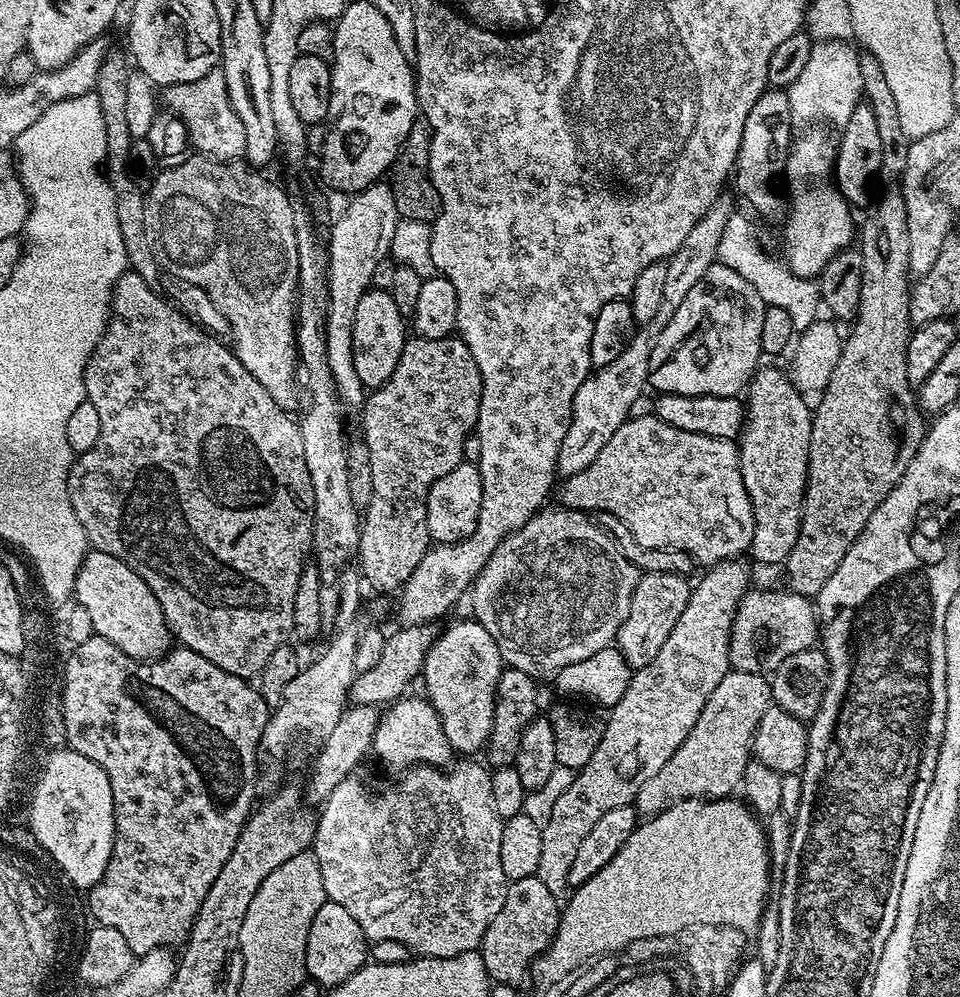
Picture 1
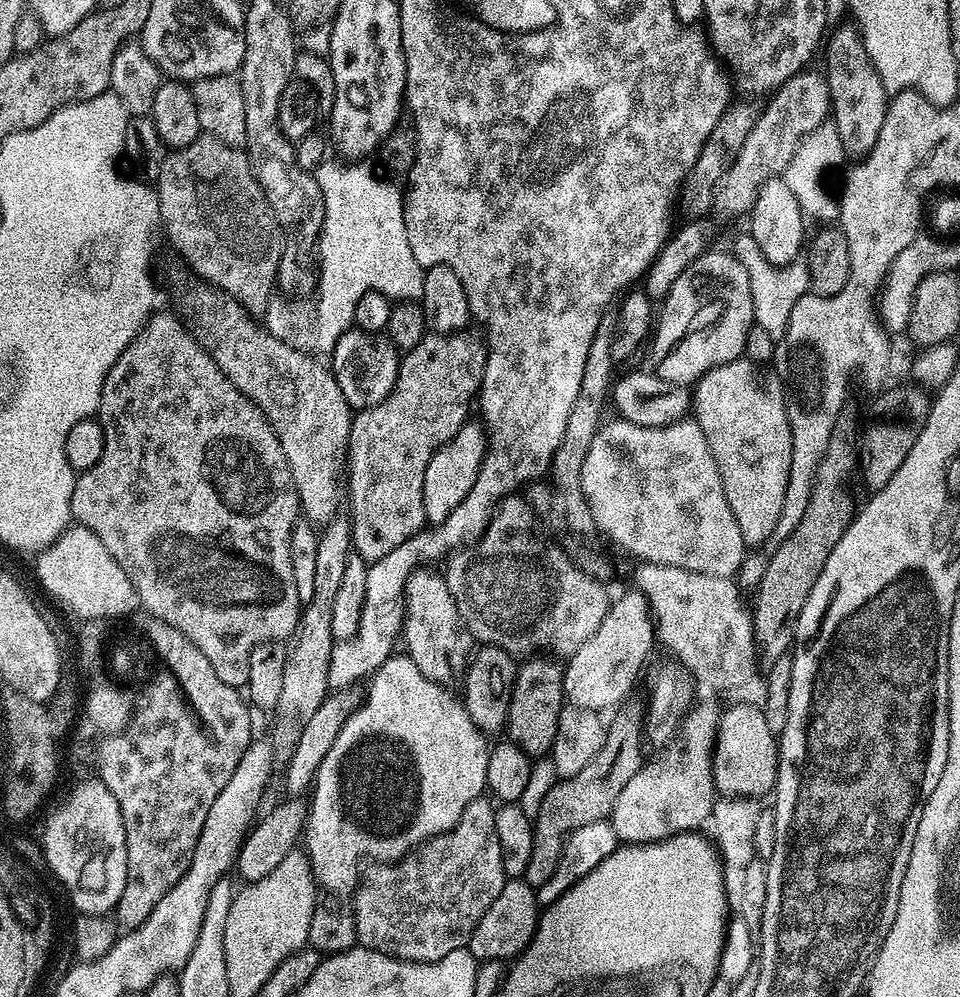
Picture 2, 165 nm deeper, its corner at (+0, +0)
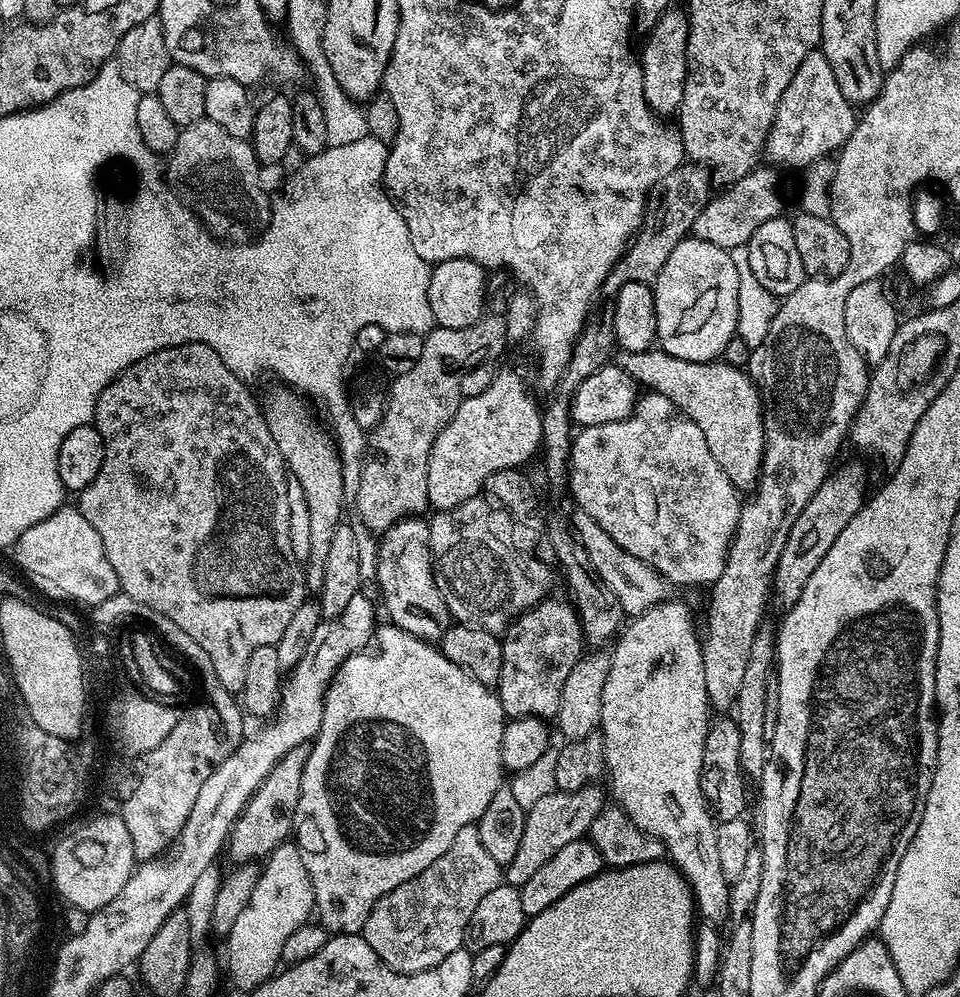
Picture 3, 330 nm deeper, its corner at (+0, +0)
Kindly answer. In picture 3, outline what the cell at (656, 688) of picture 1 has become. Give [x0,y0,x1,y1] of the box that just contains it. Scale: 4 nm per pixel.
[506,786,606,885]

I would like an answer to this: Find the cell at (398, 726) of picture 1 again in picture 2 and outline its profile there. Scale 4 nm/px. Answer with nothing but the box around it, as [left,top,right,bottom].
[302,654,490,954]

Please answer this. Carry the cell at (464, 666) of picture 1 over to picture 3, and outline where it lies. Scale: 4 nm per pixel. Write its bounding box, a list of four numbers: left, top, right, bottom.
[375,518,449,642]

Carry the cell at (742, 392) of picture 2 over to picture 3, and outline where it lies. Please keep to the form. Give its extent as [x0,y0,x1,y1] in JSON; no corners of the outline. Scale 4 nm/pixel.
[618,350,766,490]

